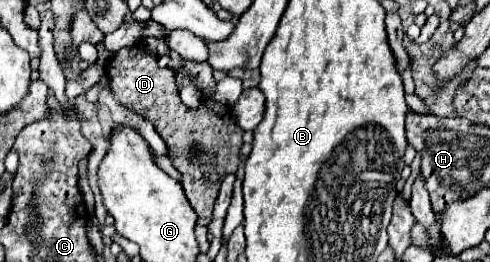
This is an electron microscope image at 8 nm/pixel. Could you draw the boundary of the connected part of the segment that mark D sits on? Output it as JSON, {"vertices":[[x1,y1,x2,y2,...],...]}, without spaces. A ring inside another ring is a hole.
{"vertices":[[142,44,118,50,106,64,112,92,118,102,134,108,138,114,142,114,146,120,154,124,156,132,162,136,162,140,168,146,168,156,172,158,174,168,182,174,182,188,186,192,190,206,198,214,198,224,208,226,222,178,228,172,238,170,244,130,234,124,230,108,214,102,212,98,202,100,202,104,194,110,186,108,180,102,178,88,174,82,174,72,170,68,160,68,156,58,158,56,148,52,146,46],[192,148,196,156,188,158,188,152]]}

